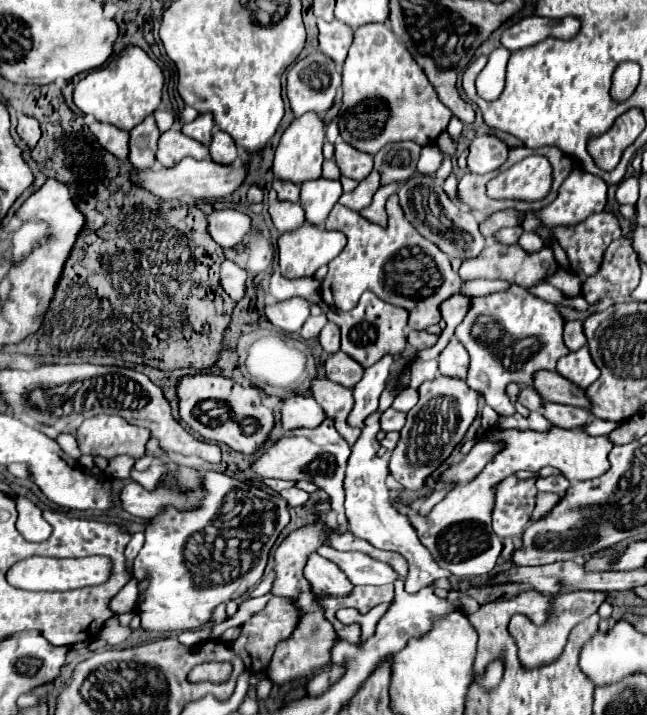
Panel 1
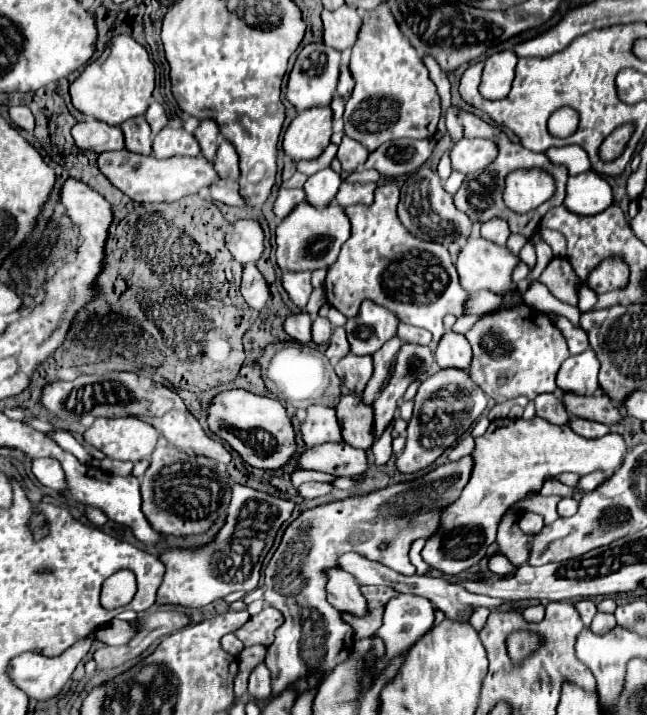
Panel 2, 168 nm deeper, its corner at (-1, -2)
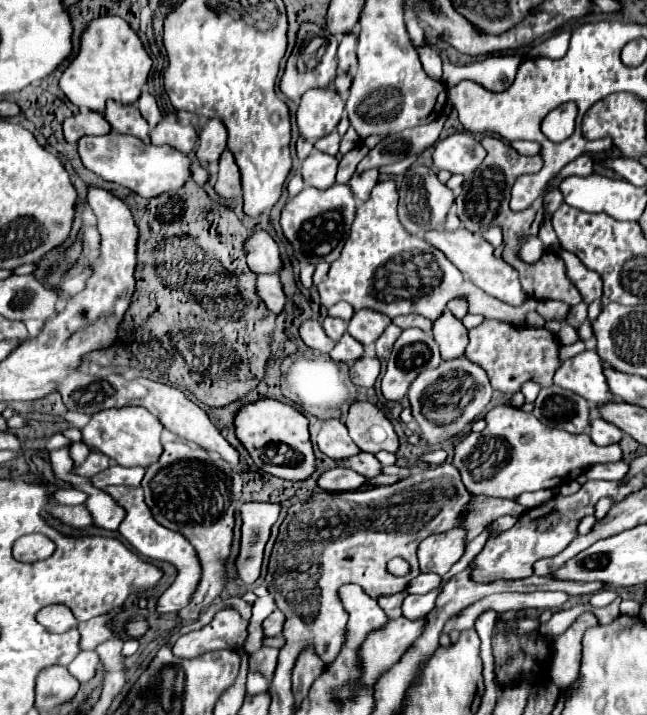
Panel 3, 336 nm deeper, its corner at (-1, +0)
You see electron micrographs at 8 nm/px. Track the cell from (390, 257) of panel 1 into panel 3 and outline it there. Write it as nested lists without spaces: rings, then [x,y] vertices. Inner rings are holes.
[[[381,181],[373,187],[371,197],[357,207],[351,235],[339,255],[331,263],[327,277],[317,285],[321,303],[331,307],[339,301],[347,301],[355,311],[373,309],[393,317],[417,313],[435,321],[447,309],[451,299],[465,297],[469,313],[481,313],[489,319],[523,323],[527,311],[535,311],[537,301],[529,299],[521,309],[489,297],[483,289],[477,289],[471,281],[463,279],[461,271],[437,247],[423,237],[405,233],[397,219],[397,187],[395,181]]]

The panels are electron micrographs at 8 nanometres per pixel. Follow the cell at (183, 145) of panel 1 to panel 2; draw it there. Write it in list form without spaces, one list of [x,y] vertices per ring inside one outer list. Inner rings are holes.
[[[165,127],[153,139],[153,155],[159,157],[159,159],[173,157],[173,155],[197,157],[199,153],[201,151],[199,151],[197,139],[191,133],[187,133],[185,129]]]

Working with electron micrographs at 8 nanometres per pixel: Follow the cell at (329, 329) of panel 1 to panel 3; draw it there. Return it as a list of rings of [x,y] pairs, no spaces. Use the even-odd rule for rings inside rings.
[[[345,333],[337,343],[335,347],[331,349],[331,359],[333,361],[343,361],[347,365],[351,365],[355,361],[355,357],[361,357],[363,355],[363,347],[359,341],[355,341],[349,333]]]

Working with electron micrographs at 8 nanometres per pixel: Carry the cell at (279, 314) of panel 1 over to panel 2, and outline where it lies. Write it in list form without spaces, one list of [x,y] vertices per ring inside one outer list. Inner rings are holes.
[[[297,313],[287,317],[285,321],[285,331],[299,343],[309,343],[311,341],[311,317],[309,313]]]

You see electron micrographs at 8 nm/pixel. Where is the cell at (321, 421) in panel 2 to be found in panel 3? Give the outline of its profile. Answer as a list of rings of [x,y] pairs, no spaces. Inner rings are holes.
[[[325,419],[315,437],[315,443],[321,453],[335,461],[359,453],[359,447],[351,441],[351,437],[347,435],[347,427],[339,419]]]

